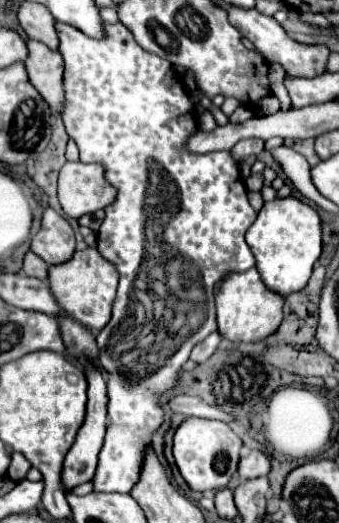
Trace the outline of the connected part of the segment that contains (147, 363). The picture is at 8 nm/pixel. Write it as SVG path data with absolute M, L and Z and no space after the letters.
M55 20L55 30L59 36L59 52L65 58L65 74L63 74L63 90L65 90L65 100L63 100L63 122L67 128L69 138L75 140L77 148L79 148L79 156L81 162L101 162L107 168L107 180L109 184L113 184L117 188L117 200L113 204L109 204L105 208L105 220L99 228L97 234L97 248L99 252L117 266L121 278L119 278L119 288L117 288L117 298L113 304L113 314L111 320L107 322L107 326L97 334L97 346L99 346L99 366L105 370L107 374L107 388L109 388L109 428L105 434L105 444L103 450L99 452L99 466L95 472L95 492L121 492L121 494L129 494L131 488L137 484L141 468L143 468L143 460L147 454L147 448L153 444L153 434L155 430L163 424L165 418L165 408L161 406L161 398L165 392L173 390L179 382L179 372L181 366L185 364L185 360L189 358L191 348L201 342L203 338L207 338L211 332L217 330L217 322L215 322L215 308L213 308L213 288L215 284L229 272L243 272L255 266L255 258L253 252L249 250L247 242L245 242L245 232L251 228L251 224L257 218L257 212L251 208L247 194L245 194L245 186L243 186L243 178L239 172L239 164L235 162L235 158L231 156L231 152L209 152L209 154L193 154L185 148L187 140L197 134L199 126L197 126L197 112L195 112L195 104L191 102L191 96L185 90L185 84L181 80L179 74L175 74L173 64L169 60L163 60L159 56L153 56L151 52L145 52L135 40L133 34L121 24L109 24L103 22L103 30L105 36L101 40L89 38L87 34L83 34L81 30L77 30L75 26L69 26L65 22Z

